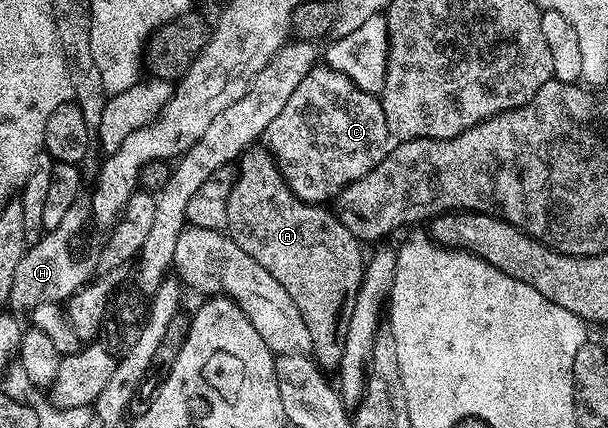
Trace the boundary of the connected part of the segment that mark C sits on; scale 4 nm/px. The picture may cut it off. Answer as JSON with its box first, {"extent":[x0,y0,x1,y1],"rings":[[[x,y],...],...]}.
{"extent":[264,66,388,205],"rings":[[[331,66],[312,67],[296,86],[296,90],[292,90],[292,96],[288,98],[280,114],[266,128],[264,144],[296,198],[309,204],[321,205],[324,202],[322,200],[333,197],[351,180],[367,176],[382,161],[387,147],[388,129],[381,99],[370,92],[373,91],[363,90],[347,73]]]}

